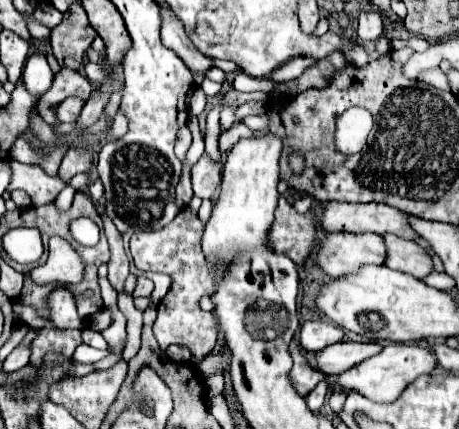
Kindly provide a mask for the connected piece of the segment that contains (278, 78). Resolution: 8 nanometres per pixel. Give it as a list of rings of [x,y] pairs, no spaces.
[[[294,58],[294,60],[288,60],[284,62],[280,68],[276,68],[272,74],[270,74],[270,80],[272,82],[286,82],[286,80],[294,80],[298,78],[310,64],[314,64],[316,60],[314,58]]]

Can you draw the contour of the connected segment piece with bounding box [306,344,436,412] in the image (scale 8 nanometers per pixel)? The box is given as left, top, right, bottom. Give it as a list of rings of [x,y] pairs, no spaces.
[[[390,344],[386,348],[382,348],[382,352],[366,358],[364,362],[356,364],[354,368],[338,374],[338,376],[330,376],[326,380],[322,380],[306,398],[308,408],[314,412],[325,403],[326,394],[330,390],[332,384],[338,384],[340,390],[344,392],[358,392],[374,402],[394,402],[402,390],[420,374],[430,374],[436,368],[436,358],[430,350],[420,348],[420,346],[406,346],[406,344]]]

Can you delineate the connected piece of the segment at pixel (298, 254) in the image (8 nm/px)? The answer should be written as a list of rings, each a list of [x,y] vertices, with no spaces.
[[[280,196],[274,217],[270,244],[278,252],[290,254],[290,258],[296,262],[296,266],[302,266],[316,240],[314,212],[298,214],[290,206],[290,202],[284,196]]]

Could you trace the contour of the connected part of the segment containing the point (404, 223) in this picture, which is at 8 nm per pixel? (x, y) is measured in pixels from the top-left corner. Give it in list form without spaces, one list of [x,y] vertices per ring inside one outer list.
[[[326,202],[322,208],[320,224],[328,232],[390,232],[408,240],[416,234],[408,224],[408,214],[404,214],[398,208],[390,208],[386,204],[376,202]]]

